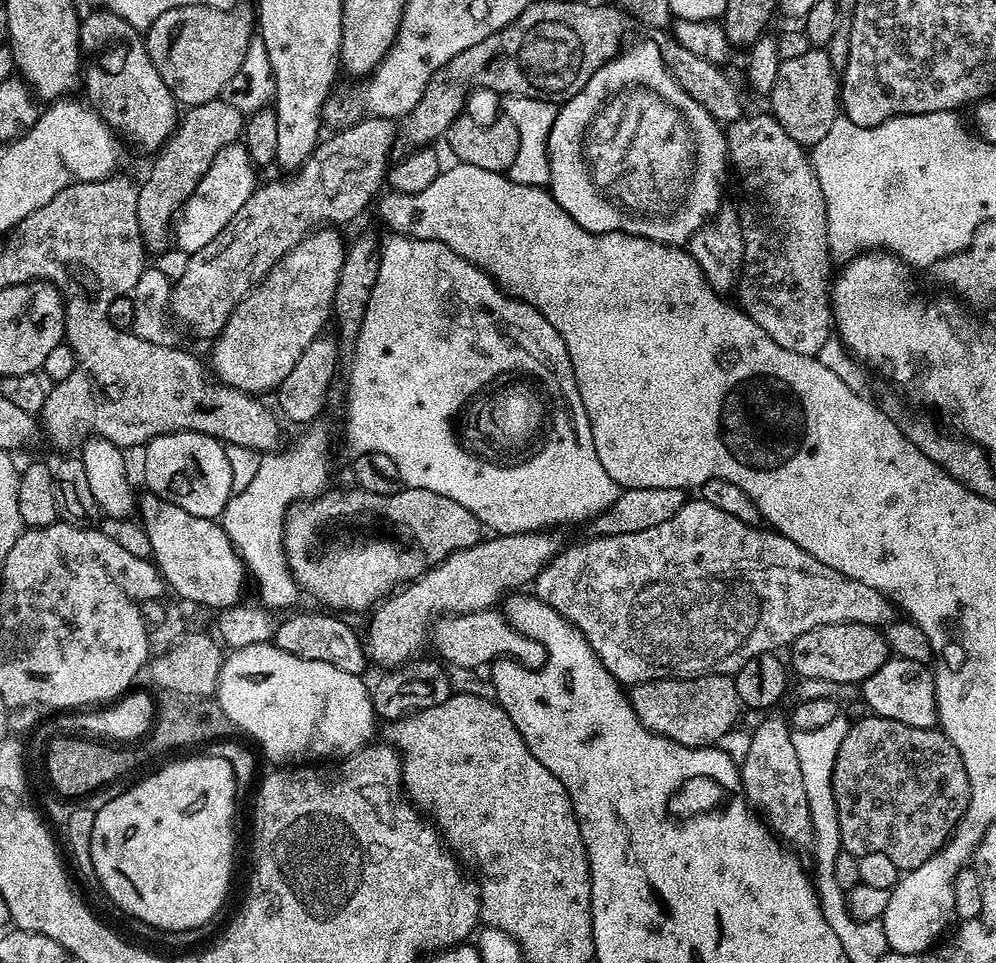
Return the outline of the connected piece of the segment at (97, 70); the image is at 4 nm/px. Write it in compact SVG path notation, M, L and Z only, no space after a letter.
M92 10L88 17L85 15L80 21L80 50L86 54L86 63L82 68L82 88L88 91L87 99L94 111L104 119L113 133L121 137L129 136L138 147L145 148L148 152L153 151L152 153L163 149L176 131L178 101L172 97L166 82L162 82L158 70L154 70L145 37L137 28L130 26L130 22L118 18L118 14Z

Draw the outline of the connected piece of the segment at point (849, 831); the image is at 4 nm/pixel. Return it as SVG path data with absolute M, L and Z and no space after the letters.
M865 715L865 720L860 720L849 727L846 738L842 738L842 746L838 750L838 758L830 765L830 783L834 790L834 802L836 803L836 813L838 814L838 830L840 831L840 846L845 853L848 852L852 858L859 858L866 854L886 854L894 866L898 866L901 873L913 872L922 862L926 862L935 852L943 848L944 843L951 836L958 826L958 822L964 817L964 811L972 803L972 791L970 790L970 778L966 774L966 766L962 762L962 754L950 742L950 738L945 732L941 732L939 727L915 728L906 726L902 722L894 722L881 716Z

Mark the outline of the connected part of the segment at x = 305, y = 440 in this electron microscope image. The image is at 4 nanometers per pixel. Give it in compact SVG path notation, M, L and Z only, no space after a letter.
M319 424L309 425L300 440L288 450L265 453L258 466L257 477L246 490L228 500L220 517L220 525L235 545L257 585L259 603L267 609L283 610L300 595L300 588L288 568L284 556L284 520L289 508L303 499L313 499L326 487L328 480L328 434Z

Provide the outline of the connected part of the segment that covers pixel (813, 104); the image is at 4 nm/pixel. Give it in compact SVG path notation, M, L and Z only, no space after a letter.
M812 46L808 53L798 58L781 60L770 99L771 115L775 116L782 130L794 138L794 142L804 145L808 150L822 142L842 112L842 80L838 69L830 62L827 51Z

